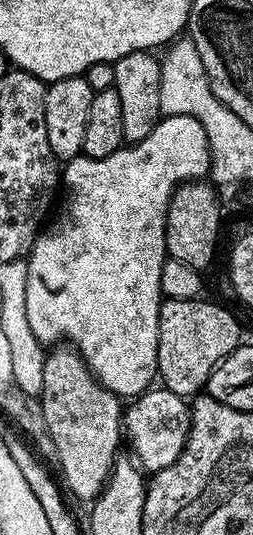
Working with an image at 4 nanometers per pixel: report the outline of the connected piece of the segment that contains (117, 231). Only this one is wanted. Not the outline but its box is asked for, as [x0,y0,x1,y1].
[26,116,212,398]

